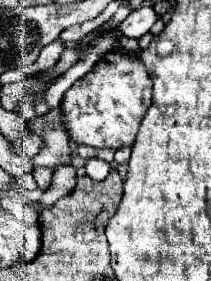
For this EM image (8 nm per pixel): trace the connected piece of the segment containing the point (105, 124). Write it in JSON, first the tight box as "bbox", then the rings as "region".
{"bbox":[62,51,152,149],"region":[[[110,51],[106,53],[106,59],[100,59],[90,73],[86,73],[66,91],[62,99],[62,109],[68,119],[68,135],[74,143],[84,143],[92,147],[112,147],[112,149],[130,147],[136,139],[142,117],[146,115],[146,109],[150,107],[150,99],[152,99],[152,81],[142,61],[136,55]]]}

